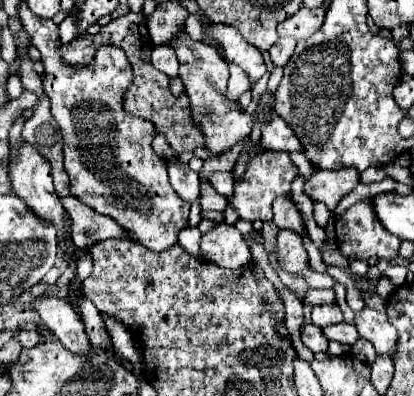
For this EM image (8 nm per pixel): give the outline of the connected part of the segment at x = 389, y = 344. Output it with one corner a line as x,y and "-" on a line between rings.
365,308
355,313
355,326
358,334
366,340
370,340
378,354
394,358
396,354
396,328
388,322
386,312
379,312

